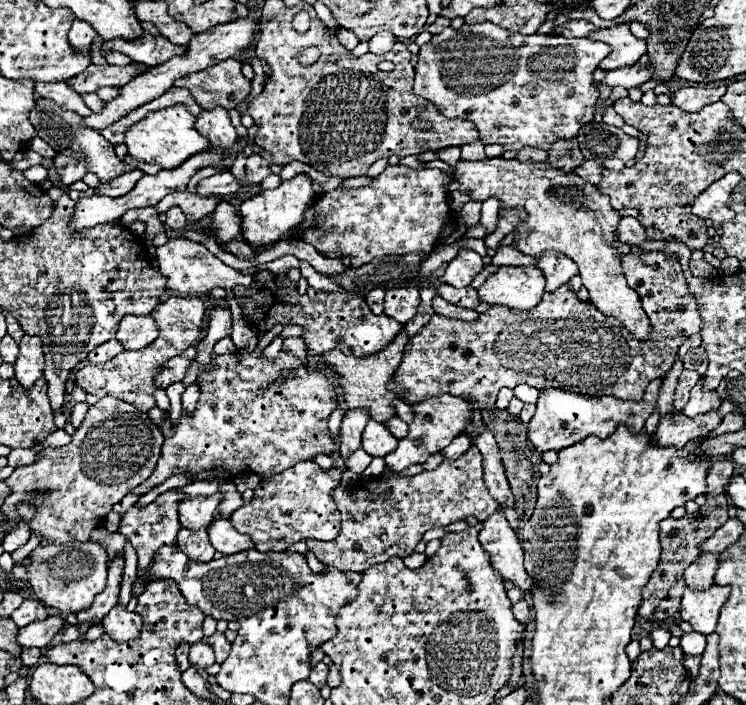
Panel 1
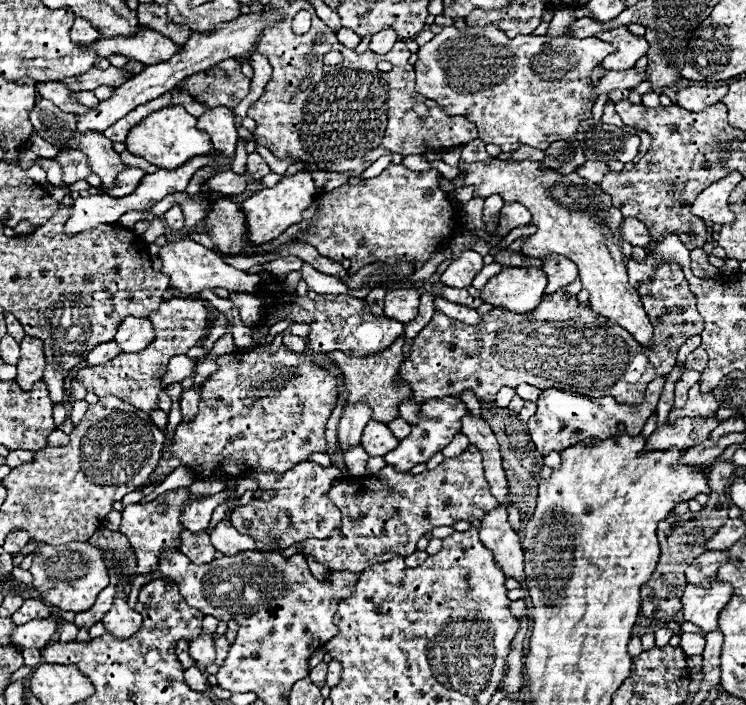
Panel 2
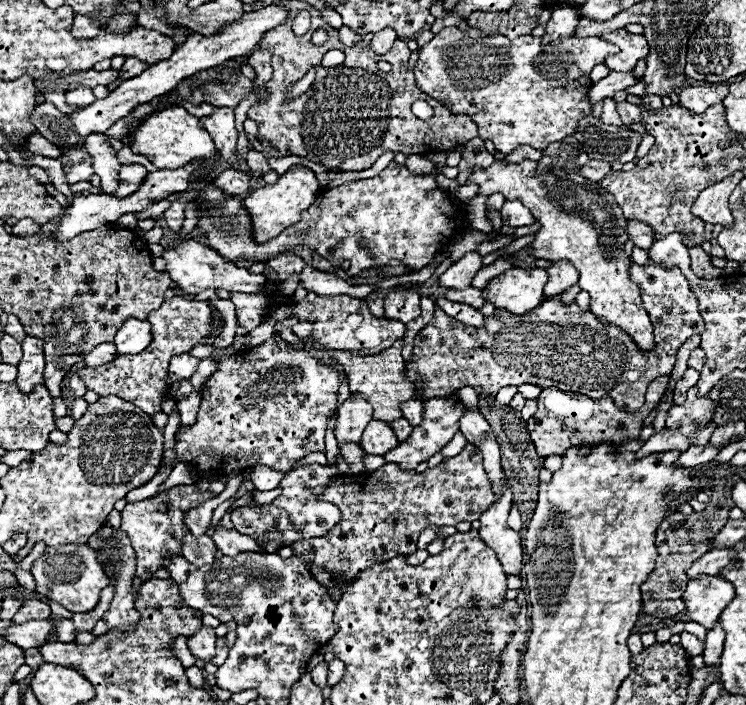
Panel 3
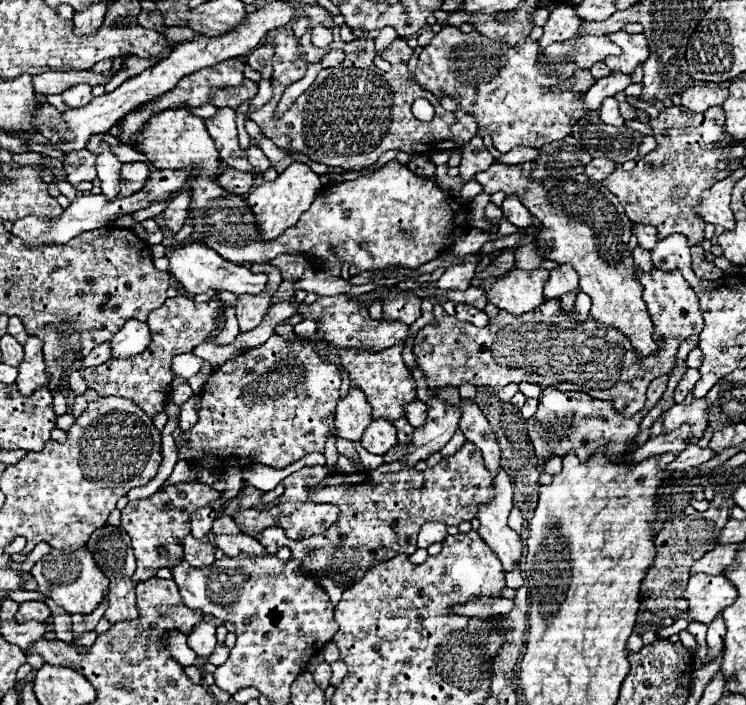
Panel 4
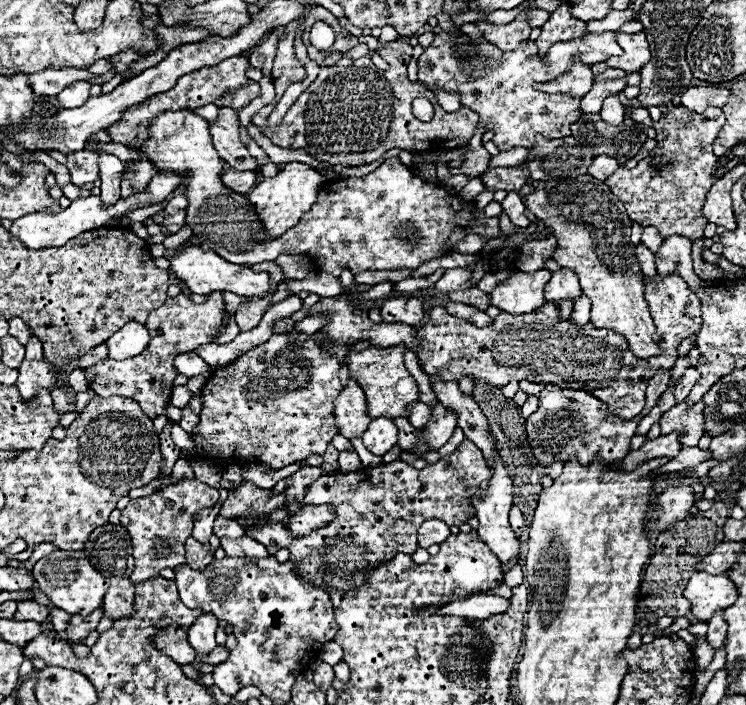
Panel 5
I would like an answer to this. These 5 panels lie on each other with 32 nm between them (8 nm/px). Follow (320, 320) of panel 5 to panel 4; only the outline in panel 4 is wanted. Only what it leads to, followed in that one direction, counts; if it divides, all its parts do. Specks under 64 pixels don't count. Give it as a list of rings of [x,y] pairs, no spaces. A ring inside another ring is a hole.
[[[302,320],[302,322],[298,322],[298,324],[294,326],[294,332],[300,334],[300,336],[312,336],[312,334],[316,332],[316,328],[318,328],[316,322],[318,322],[318,320]]]

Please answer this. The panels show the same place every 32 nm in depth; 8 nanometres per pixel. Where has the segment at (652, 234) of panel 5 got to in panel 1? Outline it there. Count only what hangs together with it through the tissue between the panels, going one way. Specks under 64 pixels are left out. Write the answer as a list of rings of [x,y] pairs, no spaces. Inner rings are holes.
[[[626,216],[620,220],[618,224],[618,236],[620,236],[620,242],[626,242],[626,244],[634,244],[634,246],[640,246],[642,242],[646,242],[646,230],[644,226],[632,218],[632,216]]]

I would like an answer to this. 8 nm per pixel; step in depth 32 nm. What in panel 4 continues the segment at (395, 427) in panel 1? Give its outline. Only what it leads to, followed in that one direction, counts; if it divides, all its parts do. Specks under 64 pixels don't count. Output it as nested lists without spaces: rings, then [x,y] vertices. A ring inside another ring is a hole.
[[[406,418],[394,420],[394,424],[396,424],[396,430],[398,430],[398,444],[400,444],[400,446],[410,446],[410,444],[412,444],[414,426],[410,426]]]

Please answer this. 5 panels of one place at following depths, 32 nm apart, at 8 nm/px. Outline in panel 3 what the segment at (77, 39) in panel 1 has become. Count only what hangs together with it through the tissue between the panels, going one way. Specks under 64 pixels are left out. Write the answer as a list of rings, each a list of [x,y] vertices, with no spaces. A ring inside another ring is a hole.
[[[76,14],[74,16],[72,34],[76,38],[92,38],[92,36],[98,36],[98,32],[100,32],[100,24],[96,18],[92,18],[88,14]]]

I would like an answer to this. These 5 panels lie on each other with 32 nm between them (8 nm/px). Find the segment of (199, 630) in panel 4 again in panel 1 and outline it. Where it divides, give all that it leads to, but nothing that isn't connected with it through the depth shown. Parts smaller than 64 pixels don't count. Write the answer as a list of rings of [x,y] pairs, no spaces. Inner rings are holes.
[[[206,636],[190,646],[190,662],[198,670],[204,670],[210,664],[214,664],[214,650],[212,650],[212,646],[210,646]]]

